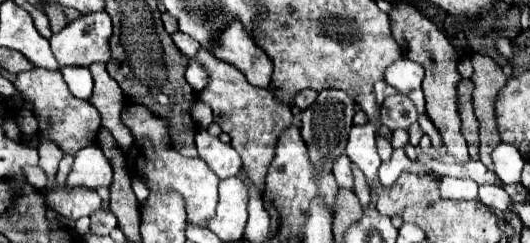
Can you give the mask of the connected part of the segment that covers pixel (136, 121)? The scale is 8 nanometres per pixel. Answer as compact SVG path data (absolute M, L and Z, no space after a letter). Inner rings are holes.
M133 103L125 105L123 113L121 113L121 121L133 133L133 145L125 151L127 171L133 177L139 177L151 191L159 191L159 193L175 191L175 193L179 193L185 201L187 223L197 225L197 227L205 227L207 221L213 219L213 213L215 213L219 177L207 167L207 163L201 157L189 159L189 157L183 157L179 151L175 151L171 147L171 141L169 141L167 121L153 115L147 107L133 105Z

